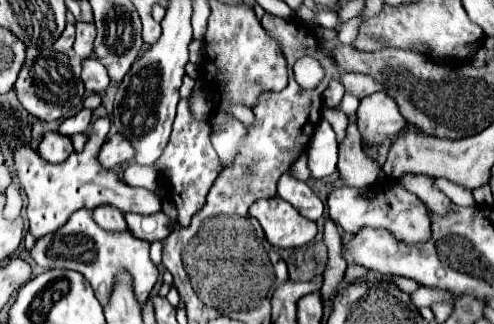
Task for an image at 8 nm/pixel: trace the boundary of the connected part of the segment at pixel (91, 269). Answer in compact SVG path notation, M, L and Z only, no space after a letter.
M89 209L75 211L69 221L55 233L47 233L35 241L35 247L29 251L35 263L43 269L73 269L79 271L93 287L99 303L103 305L113 287L113 279L117 271L129 271L133 275L133 287L139 303L145 303L149 297L155 281L157 281L157 267L151 263L150 243L133 237L129 231L105 231L101 229Z

